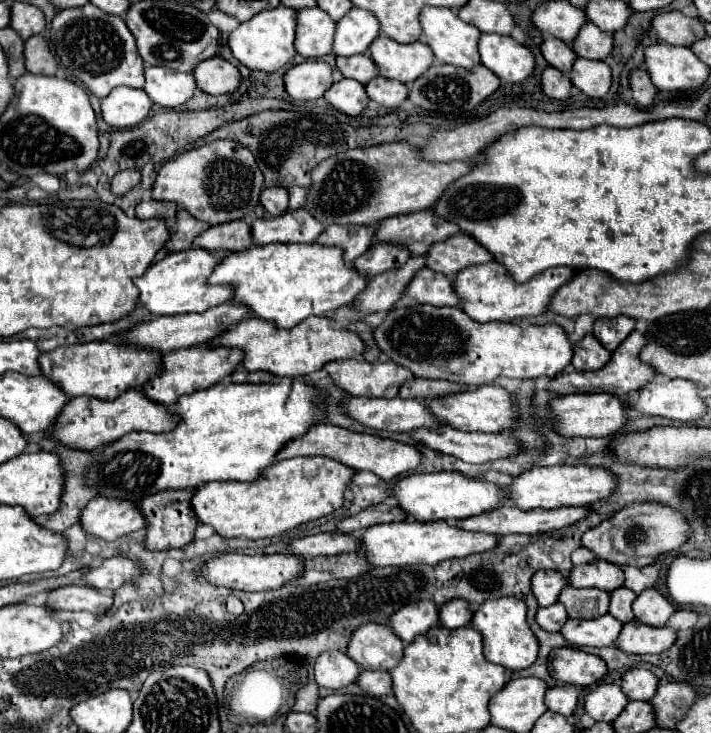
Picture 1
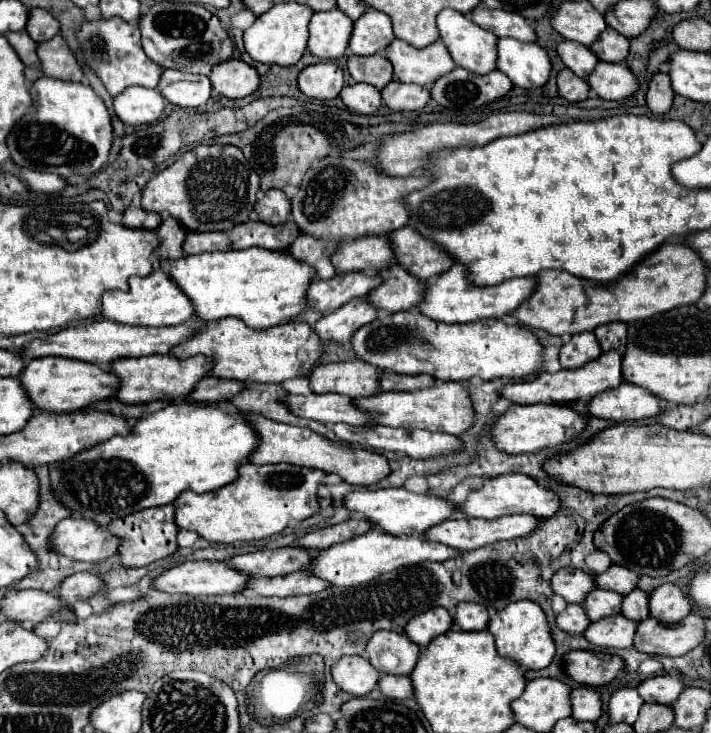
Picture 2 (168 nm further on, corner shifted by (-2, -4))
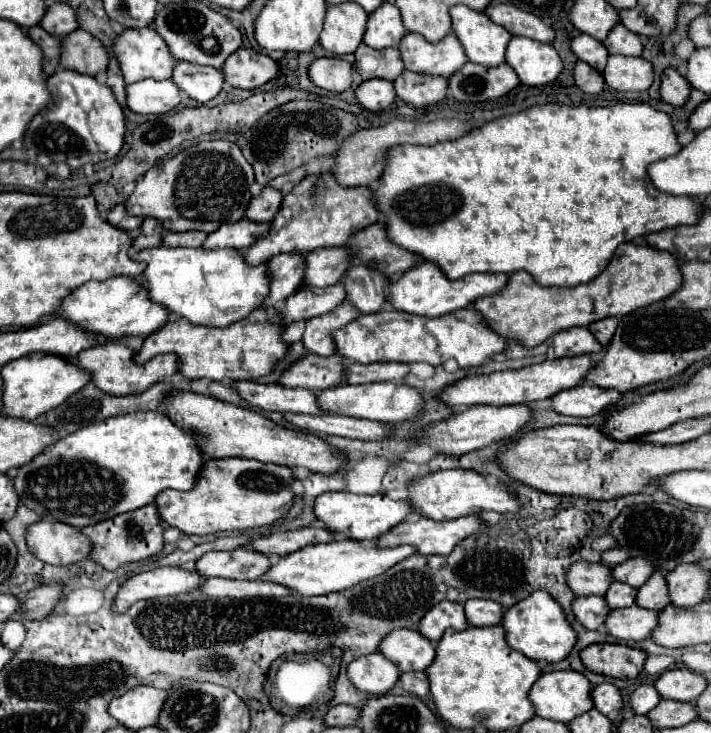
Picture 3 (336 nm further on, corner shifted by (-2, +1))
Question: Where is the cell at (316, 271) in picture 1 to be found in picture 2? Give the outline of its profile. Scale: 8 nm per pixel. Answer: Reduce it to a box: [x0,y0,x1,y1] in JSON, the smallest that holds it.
[161,247,313,329]

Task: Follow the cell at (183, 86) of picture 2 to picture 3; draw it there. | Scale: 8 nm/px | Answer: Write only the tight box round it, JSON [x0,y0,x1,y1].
[171,62,223,104]

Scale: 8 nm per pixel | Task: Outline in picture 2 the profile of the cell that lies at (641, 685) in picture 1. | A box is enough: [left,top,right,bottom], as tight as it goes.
[637,675,685,705]

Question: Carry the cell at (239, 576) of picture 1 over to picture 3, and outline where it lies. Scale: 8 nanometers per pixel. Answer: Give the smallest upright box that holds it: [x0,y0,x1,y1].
[113,566,205,612]

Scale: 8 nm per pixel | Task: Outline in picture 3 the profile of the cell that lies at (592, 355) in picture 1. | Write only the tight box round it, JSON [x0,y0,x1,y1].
[551,328,603,358]

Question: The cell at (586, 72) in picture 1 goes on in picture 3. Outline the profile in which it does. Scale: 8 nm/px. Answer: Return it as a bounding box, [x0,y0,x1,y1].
[603,56,653,92]

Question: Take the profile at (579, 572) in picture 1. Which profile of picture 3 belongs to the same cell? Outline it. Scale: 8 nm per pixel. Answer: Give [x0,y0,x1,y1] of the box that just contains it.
[611,558,653,588]

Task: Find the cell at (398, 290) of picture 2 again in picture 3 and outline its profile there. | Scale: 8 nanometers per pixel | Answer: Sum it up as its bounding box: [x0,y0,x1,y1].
[345,264,387,314]

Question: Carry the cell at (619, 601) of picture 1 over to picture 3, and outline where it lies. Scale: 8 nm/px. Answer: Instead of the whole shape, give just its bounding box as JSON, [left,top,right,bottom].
[635,572,667,612]

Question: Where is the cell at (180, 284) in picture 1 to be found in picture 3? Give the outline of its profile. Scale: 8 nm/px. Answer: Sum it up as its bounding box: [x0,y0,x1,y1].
[61,276,169,338]

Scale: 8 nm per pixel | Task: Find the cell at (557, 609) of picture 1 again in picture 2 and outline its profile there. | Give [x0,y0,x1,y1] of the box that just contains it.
[557,605,591,635]

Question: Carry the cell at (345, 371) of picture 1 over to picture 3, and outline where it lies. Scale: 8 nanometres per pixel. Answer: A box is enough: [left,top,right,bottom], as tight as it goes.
[279,354,347,392]

